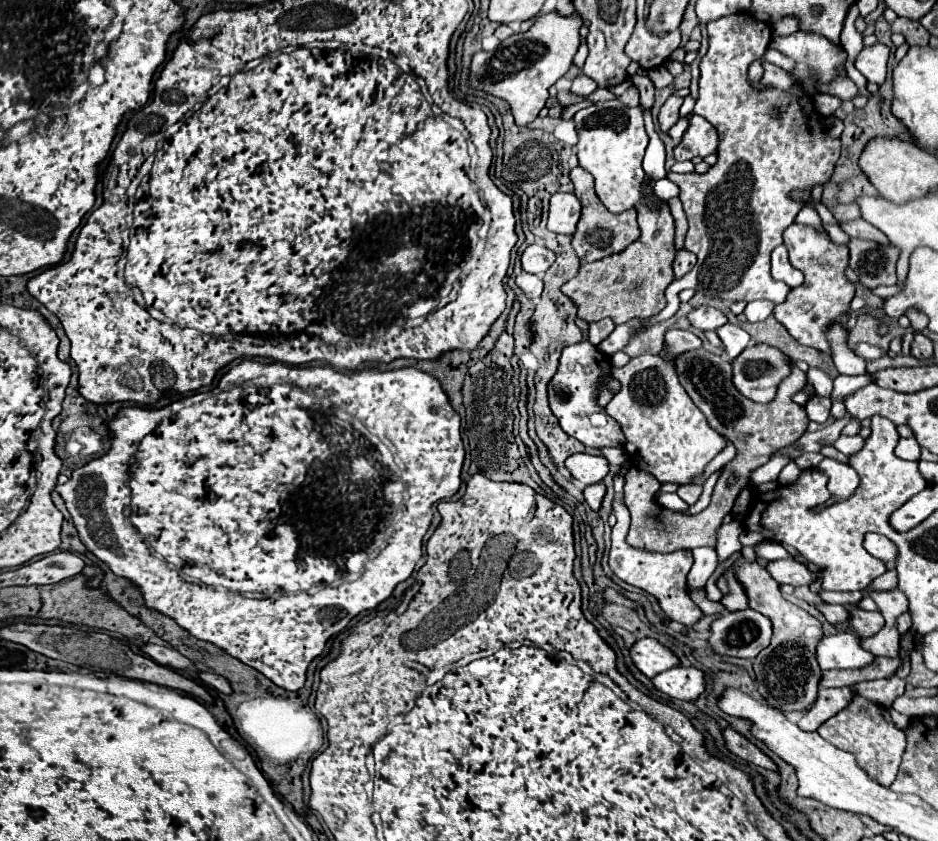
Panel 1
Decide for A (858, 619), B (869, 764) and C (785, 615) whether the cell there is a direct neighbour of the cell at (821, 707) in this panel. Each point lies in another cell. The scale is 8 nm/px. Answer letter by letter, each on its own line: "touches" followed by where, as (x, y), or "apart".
A: apart
B: touches (836, 713)
C: touches (814, 701)

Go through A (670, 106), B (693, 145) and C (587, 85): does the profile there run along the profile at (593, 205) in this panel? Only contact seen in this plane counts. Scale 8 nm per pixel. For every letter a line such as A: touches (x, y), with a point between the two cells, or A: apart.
A: apart
B: apart
C: apart

